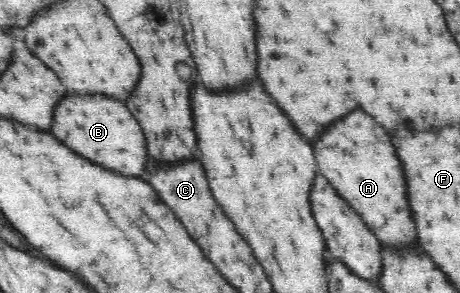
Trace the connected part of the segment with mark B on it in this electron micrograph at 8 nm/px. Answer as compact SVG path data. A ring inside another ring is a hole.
M70 96L66 100L66 106L62 106L62 110L58 110L58 118L54 122L54 136L56 140L60 140L66 148L70 148L74 154L90 160L94 166L100 166L104 170L116 172L124 178L140 178L151 162L143 128L138 126L138 122L134 120L134 116L130 114L130 110L118 102L102 102L102 98L74 98Z

